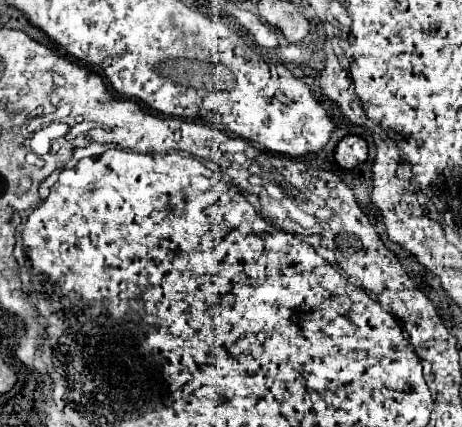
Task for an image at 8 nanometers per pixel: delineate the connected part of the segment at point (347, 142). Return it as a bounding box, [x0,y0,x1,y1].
[334,135,368,169]

